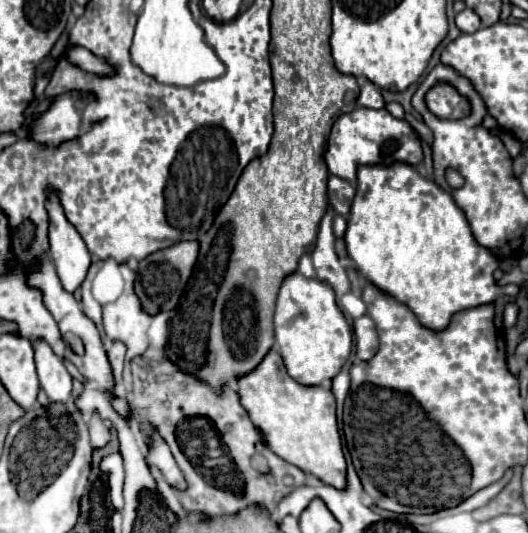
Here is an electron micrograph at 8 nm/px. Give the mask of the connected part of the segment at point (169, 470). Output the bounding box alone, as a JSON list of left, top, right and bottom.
[147,434,185,490]

